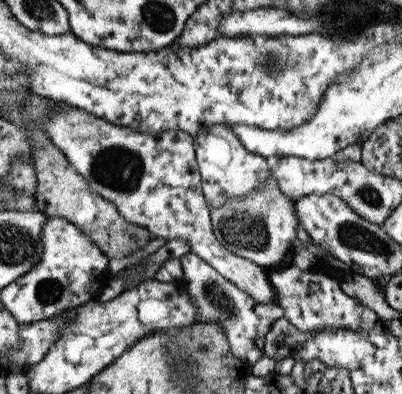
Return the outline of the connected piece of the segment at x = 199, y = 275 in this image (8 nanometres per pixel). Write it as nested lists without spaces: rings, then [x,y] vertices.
[[[188,252],[179,257],[182,264],[183,278],[181,283],[186,288],[190,299],[198,307],[198,321],[204,323],[220,322],[226,335],[230,350],[238,359],[247,364],[256,363],[264,356],[264,343],[270,331],[271,323],[284,318],[284,311],[277,304],[262,305],[250,298],[244,290],[228,282],[212,266],[204,262],[195,253]]]

